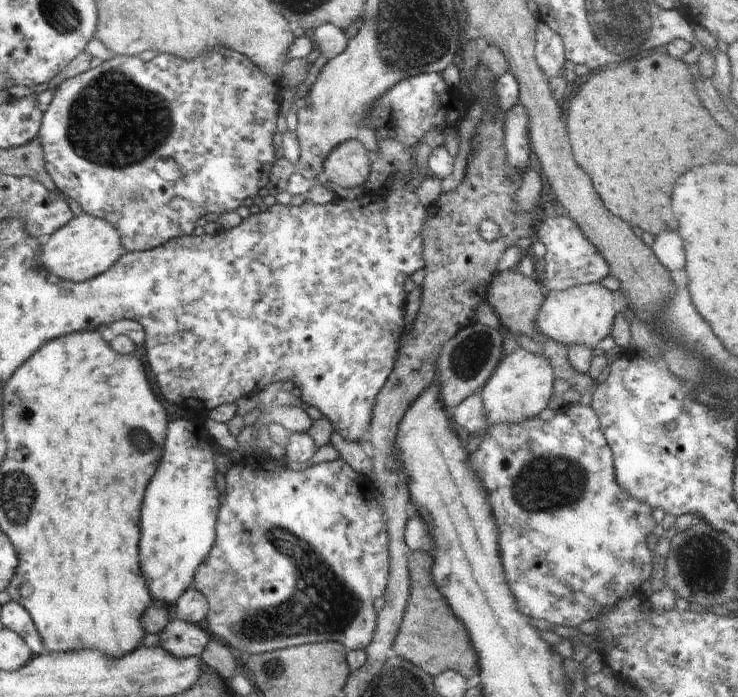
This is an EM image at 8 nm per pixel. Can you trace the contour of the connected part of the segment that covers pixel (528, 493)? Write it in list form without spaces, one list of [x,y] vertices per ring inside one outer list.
[[[567,404],[563,414],[556,414],[552,420],[543,421],[539,417],[526,419],[520,424],[502,423],[491,426],[482,436],[482,441],[476,451],[469,454],[469,465],[477,472],[493,512],[493,520],[497,524],[499,534],[499,553],[501,566],[505,572],[505,579],[509,589],[516,599],[518,608],[529,619],[544,618],[548,622],[560,626],[578,626],[586,620],[596,619],[605,615],[624,599],[633,597],[641,592],[641,586],[650,577],[655,563],[650,550],[646,547],[646,537],[656,528],[652,517],[653,508],[645,502],[630,496],[617,482],[613,463],[613,452],[600,430],[600,423],[596,413],[590,406]]]

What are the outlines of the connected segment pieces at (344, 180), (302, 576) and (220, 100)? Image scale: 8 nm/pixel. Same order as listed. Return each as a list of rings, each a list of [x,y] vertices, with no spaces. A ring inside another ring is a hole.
[[[346,141],[326,157],[322,176],[344,188],[362,186],[370,176],[371,163],[368,149],[361,142]]]
[[[341,457],[333,461],[314,464],[305,470],[284,469],[277,460],[249,466],[248,464],[232,463],[223,477],[225,488],[220,494],[221,501],[215,531],[216,542],[210,554],[200,564],[194,575],[195,589],[207,600],[209,609],[205,618],[205,629],[216,636],[219,642],[227,647],[237,648],[250,654],[270,652],[286,646],[298,646],[319,642],[339,642],[347,651],[365,649],[375,633],[377,612],[374,611],[374,600],[382,597],[387,589],[389,573],[389,545],[387,523],[383,510],[376,498],[366,498],[362,484],[362,476]]]
[[[218,45],[204,49],[203,53],[191,59],[173,54],[158,54],[152,60],[144,62],[139,56],[116,56],[96,68],[89,68],[86,72],[58,84],[49,107],[43,112],[37,132],[43,148],[44,168],[52,178],[56,191],[74,198],[84,213],[110,221],[120,231],[126,250],[147,251],[156,248],[172,239],[192,235],[194,228],[203,223],[203,217],[208,212],[220,215],[232,212],[237,210],[246,198],[253,199],[257,194],[264,193],[272,167],[277,161],[272,140],[277,132],[278,109],[283,100],[282,88],[280,76],[274,78],[265,75],[248,57],[227,46]],[[138,152],[144,152],[142,160],[138,160]]]

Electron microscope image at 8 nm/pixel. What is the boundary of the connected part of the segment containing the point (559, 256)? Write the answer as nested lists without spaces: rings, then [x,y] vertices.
[[[546,216],[536,224],[534,233],[538,241],[546,247],[542,258],[545,266],[544,277],[540,278],[540,282],[548,291],[563,291],[574,285],[600,283],[610,274],[608,263],[602,258],[599,250],[595,250],[595,246],[588,242],[580,227],[570,217]]]

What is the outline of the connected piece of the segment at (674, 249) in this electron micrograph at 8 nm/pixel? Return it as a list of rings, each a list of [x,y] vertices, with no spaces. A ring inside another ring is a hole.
[[[672,231],[659,232],[651,247],[658,260],[670,272],[682,271],[685,268],[685,250],[682,238]]]

